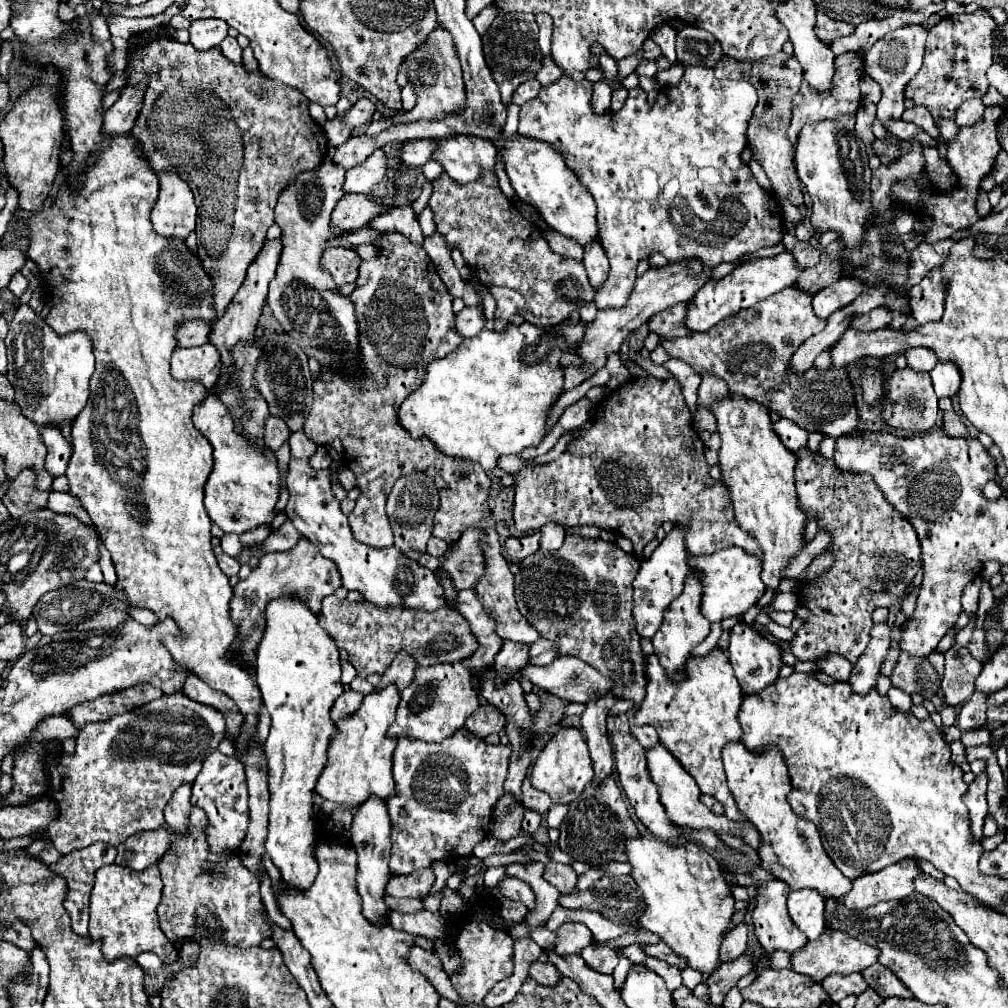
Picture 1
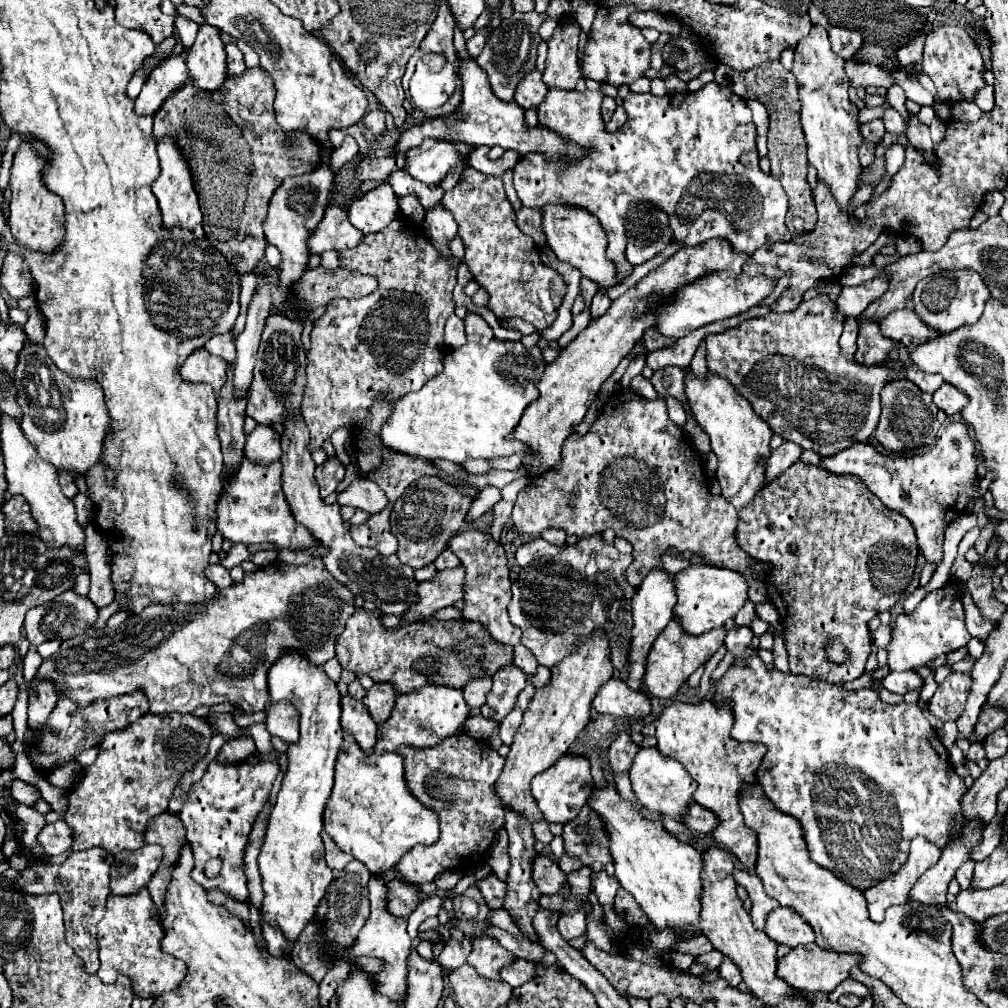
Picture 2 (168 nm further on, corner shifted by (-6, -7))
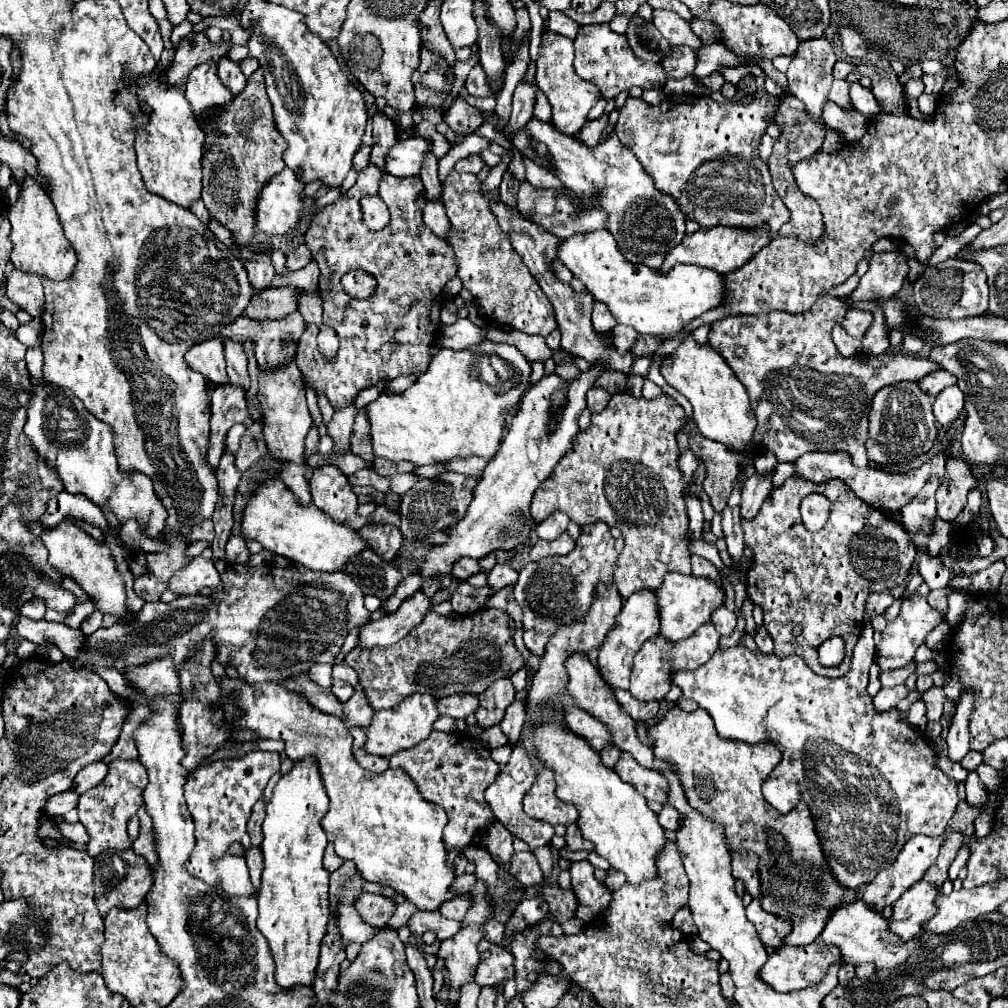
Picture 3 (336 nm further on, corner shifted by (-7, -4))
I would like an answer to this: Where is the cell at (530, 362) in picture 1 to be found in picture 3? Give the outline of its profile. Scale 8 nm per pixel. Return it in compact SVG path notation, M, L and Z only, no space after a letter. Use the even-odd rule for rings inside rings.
M483 341L477 347L471 349L461 349L461 351L453 351L453 349L441 349L429 363L427 371L405 391L397 393L397 395L379 395L379 399L375 399L373 403L369 403L365 407L369 425L371 425L371 447L373 447L373 455L387 459L391 463L399 463L399 461L409 461L415 467L419 465L435 465L435 463L447 463L455 457L483 457L485 461L493 459L493 455L499 449L501 437L505 433L505 423L503 423L503 411L511 413L517 409L519 399L523 395L523 391L529 385L529 375L531 375L531 363L521 355L521 351L513 345L507 343L491 343L491 341ZM481 355L497 355L501 357L507 365L509 365L509 375L505 375L503 383L505 383L505 393L501 389L491 387L489 383L479 379L479 371L477 371L477 361Z

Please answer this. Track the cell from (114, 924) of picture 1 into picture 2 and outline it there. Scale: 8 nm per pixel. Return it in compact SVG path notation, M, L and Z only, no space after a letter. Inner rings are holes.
M142 888L134 896L108 896L106 914L98 922L98 946L100 946L100 970L96 972L104 984L116 982L120 974L130 976L132 988L140 996L160 996L174 990L186 976L186 964L166 952L162 952L162 924L150 900L148 888Z

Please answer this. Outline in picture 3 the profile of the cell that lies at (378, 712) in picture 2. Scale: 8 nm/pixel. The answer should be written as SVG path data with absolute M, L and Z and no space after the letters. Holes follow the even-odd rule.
M355 691L349 701L343 703L343 723L347 729L353 727L367 727L371 725L371 719L375 715L373 707L367 703L363 691Z

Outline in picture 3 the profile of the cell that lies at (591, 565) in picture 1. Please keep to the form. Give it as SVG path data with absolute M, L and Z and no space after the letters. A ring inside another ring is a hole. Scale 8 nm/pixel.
M603 521L585 525L581 527L581 535L571 553L563 557L545 557L539 561L531 561L519 571L519 581L513 589L513 597L521 605L525 615L523 617L525 647L535 657L543 657L545 645L559 625L567 621L573 623L585 617L585 613L593 603L597 583L613 581L613 569L619 557L619 553L613 549L613 543L615 539Z

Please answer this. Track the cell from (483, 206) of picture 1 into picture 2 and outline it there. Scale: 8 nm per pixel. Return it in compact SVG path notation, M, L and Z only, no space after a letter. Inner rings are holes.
M466 168L462 174L468 174L470 180L466 180L462 176L458 180L458 184L444 194L442 206L454 216L454 220L458 224L458 236L462 238L464 248L466 248L464 262L468 264L474 280L482 288L486 288L486 292L490 294L488 308L500 320L522 318L522 320L530 322L536 330L550 328L552 322L556 320L556 314L558 314L558 308L562 304L562 298L566 296L568 286L566 286L564 278L558 272L554 272L554 268L546 266L540 260L540 252L538 252L534 240L530 236L524 236L520 232L520 228L516 226L516 212L514 212L514 208L510 206L510 202L506 198L506 192L504 192L500 176L488 176L488 174L482 174L482 172L474 170L474 168Z

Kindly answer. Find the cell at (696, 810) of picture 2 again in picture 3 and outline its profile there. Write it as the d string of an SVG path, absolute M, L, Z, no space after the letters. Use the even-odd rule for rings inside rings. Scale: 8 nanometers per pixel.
M663 805L663 809L657 813L659 825L663 825L665 831L677 831L679 829L679 813L671 805Z

